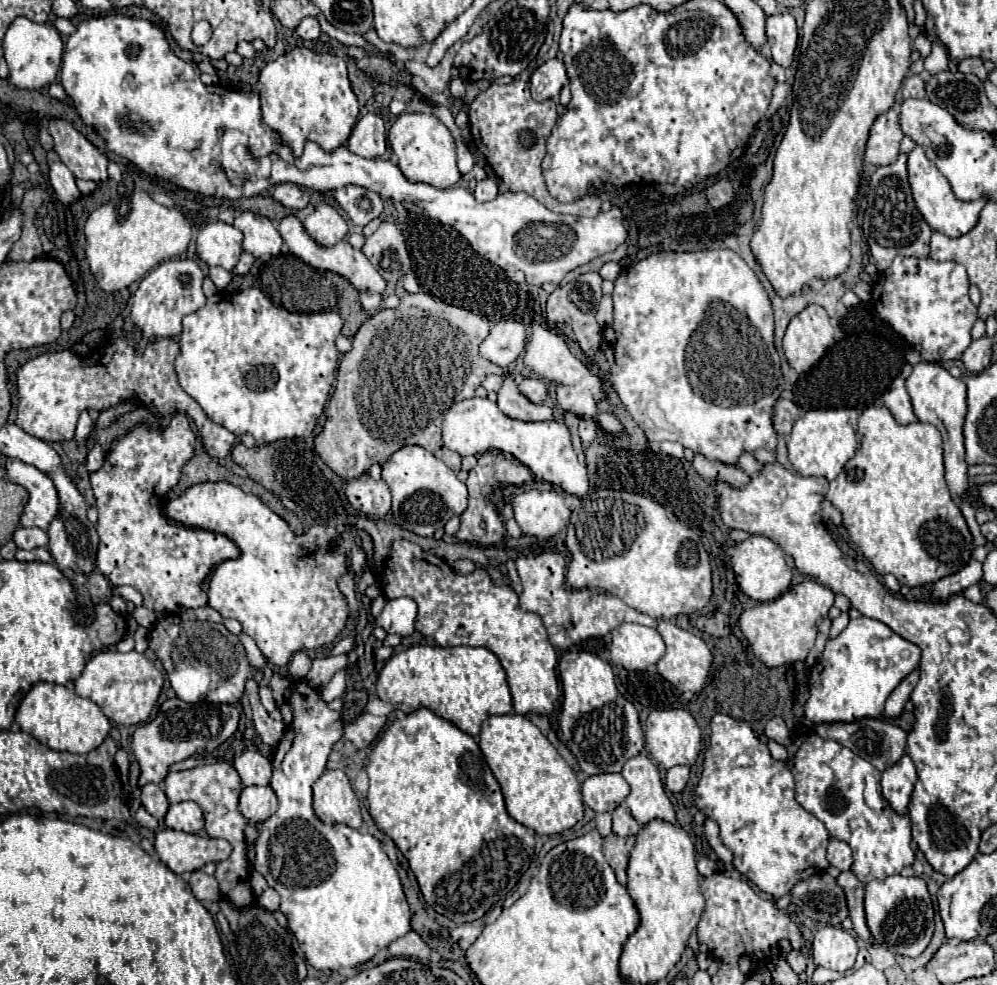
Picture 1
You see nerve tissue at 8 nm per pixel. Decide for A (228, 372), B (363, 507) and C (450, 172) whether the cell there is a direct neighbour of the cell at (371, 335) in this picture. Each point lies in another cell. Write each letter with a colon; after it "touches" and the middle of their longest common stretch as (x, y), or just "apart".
A: touches (337, 368)
B: touches (356, 478)
C: apart

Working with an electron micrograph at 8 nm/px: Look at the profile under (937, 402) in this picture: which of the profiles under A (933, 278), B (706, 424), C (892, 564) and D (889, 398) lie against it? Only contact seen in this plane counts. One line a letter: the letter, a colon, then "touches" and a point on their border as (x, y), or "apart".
A: touches (933, 362)
B: apart
C: touches (945, 478)
D: touches (910, 399)

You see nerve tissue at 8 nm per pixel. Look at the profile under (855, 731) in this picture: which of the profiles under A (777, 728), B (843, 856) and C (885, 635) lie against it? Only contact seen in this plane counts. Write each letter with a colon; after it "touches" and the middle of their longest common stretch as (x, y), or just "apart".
A: apart
B: apart
C: touches (848, 721)

